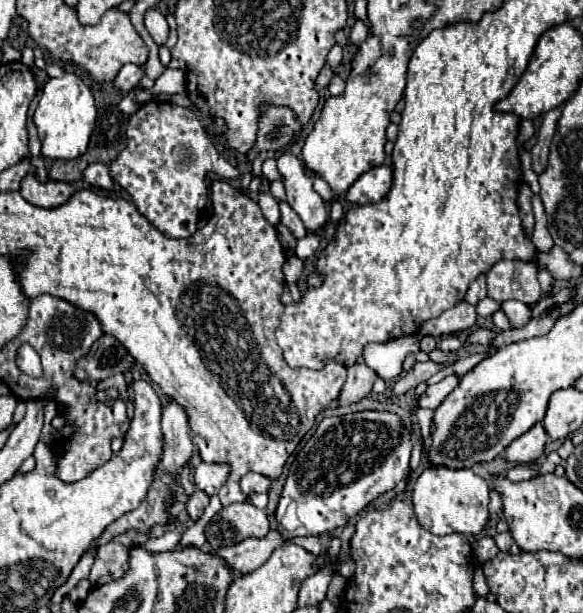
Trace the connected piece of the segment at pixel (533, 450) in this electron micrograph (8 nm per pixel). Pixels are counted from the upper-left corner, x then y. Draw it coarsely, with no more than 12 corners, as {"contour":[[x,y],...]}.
{"contour":[[541,423],[517,437],[503,459],[531,465],[543,455],[547,433]]}

